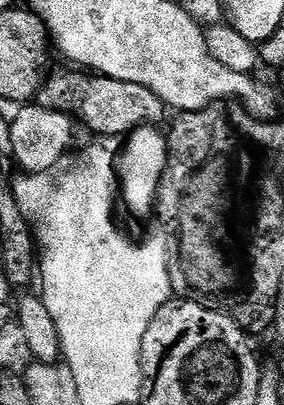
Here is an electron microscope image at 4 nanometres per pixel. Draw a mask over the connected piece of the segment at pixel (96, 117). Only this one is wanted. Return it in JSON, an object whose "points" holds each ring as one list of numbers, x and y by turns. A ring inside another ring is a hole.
{"points":[[83,69,59,71,48,74,43,90,37,96,40,107,54,111,66,111,68,115,79,119,95,135,120,135,126,137,139,127,162,124,163,114,169,111,167,104,145,89,145,85,133,85,133,81,117,81,108,75,88,73]]}

